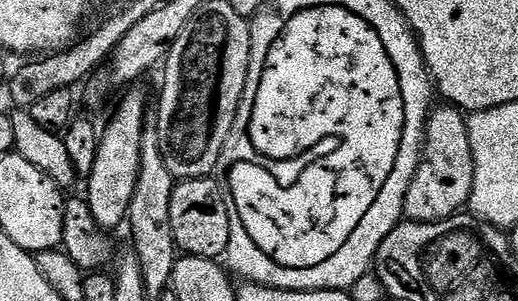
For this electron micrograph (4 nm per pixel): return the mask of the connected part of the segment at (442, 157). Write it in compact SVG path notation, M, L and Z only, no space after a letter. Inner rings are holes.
M452 106L434 107L425 122L425 139L417 173L405 195L404 219L426 224L458 215L470 203L475 182L475 162L466 113Z

